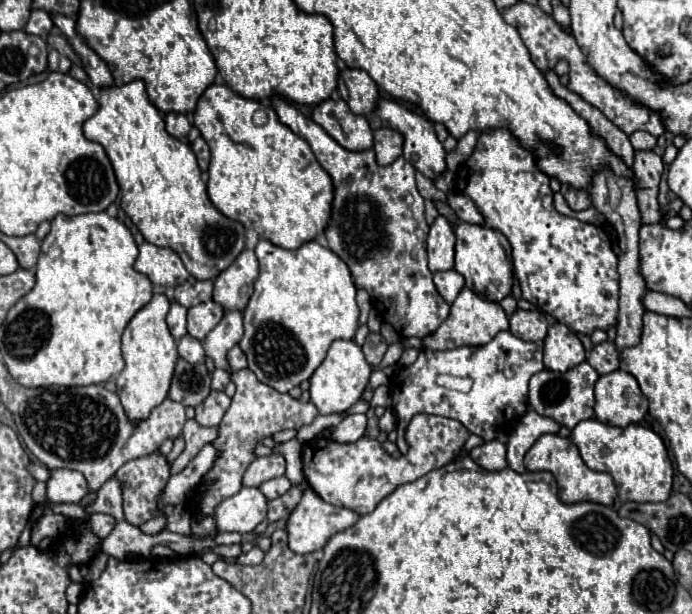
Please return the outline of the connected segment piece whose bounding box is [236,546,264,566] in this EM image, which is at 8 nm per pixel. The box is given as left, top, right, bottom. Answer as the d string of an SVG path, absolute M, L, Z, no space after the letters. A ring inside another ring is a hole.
M256 546L256 548L252 548L250 552L246 552L246 554L240 554L238 558L236 558L236 562L238 564L258 564L258 562L262 562L262 558L264 558L264 552Z

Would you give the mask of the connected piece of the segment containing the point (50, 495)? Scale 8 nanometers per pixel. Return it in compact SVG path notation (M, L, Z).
M52 470L52 478L48 480L46 502L42 504L42 508L48 510L54 504L80 504L80 500L88 494L90 488L82 472Z

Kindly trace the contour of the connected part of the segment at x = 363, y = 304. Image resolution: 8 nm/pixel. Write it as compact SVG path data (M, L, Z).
M360 290L358 292L358 296L356 296L356 300L358 300L358 308L360 308L360 324L366 324L366 320L368 320L368 314L370 314L370 296L364 292L364 290Z

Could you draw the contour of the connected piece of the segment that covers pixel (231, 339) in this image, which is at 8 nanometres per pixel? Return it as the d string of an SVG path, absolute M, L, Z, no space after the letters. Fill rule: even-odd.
M228 312L224 314L222 322L204 338L206 356L214 360L216 368L228 370L226 354L232 346L236 346L242 338L242 312Z

